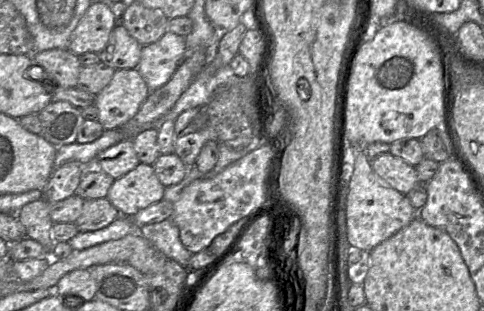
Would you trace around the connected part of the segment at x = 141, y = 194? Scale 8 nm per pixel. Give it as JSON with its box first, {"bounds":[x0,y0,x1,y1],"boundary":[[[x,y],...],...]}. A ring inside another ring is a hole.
{"bounds":[106,163,165,217],"boundary":[[[139,163],[134,169],[114,180],[106,198],[120,215],[133,217],[141,209],[163,200],[165,188],[153,165]]]}

